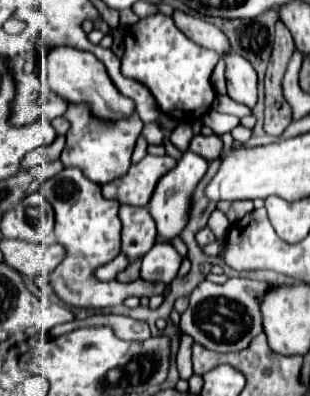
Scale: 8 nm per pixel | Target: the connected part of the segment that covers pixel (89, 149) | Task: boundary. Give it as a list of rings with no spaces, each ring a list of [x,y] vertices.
[[[69,103],[63,117],[71,125],[67,131],[65,151],[61,153],[63,167],[81,169],[85,177],[97,185],[109,183],[127,173],[131,165],[131,153],[133,153],[135,141],[143,129],[143,123],[137,113],[133,113],[133,119],[121,119],[121,123],[113,123],[113,127],[105,127],[105,123],[97,123],[97,119],[93,119],[93,115],[85,111],[85,107],[77,107],[77,103]]]

